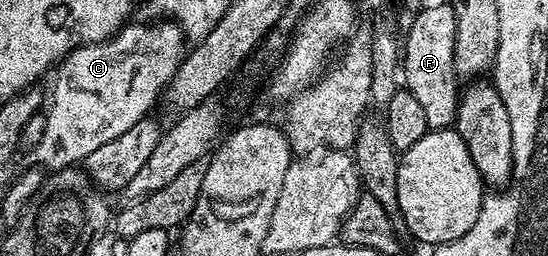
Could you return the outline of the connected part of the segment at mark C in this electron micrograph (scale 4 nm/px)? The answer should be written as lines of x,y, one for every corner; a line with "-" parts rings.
173,21
138,22
142,23
131,22
102,43
83,43
62,60
56,71
58,76
54,79
54,92
51,95
49,92
48,106
44,111
44,137
28,155
31,164
50,173
81,164
88,153
96,153
100,145
108,145
108,141
120,137
120,133
128,133
136,121
147,118
153,112
150,110
154,102
163,98
166,86
187,54
188,43
181,27

